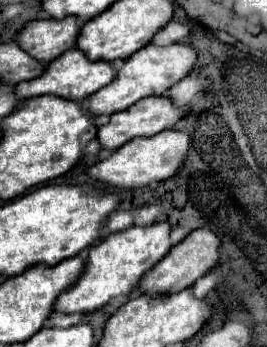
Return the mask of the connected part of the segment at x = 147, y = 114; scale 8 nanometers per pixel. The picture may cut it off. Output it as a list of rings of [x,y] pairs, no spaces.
[[[145,97],[137,101],[133,107],[127,107],[125,111],[117,111],[111,115],[111,121],[97,131],[97,141],[101,143],[101,149],[105,151],[115,151],[121,145],[129,143],[135,137],[153,137],[161,133],[167,127],[173,127],[187,111],[185,109],[175,109],[173,103],[167,97]]]

